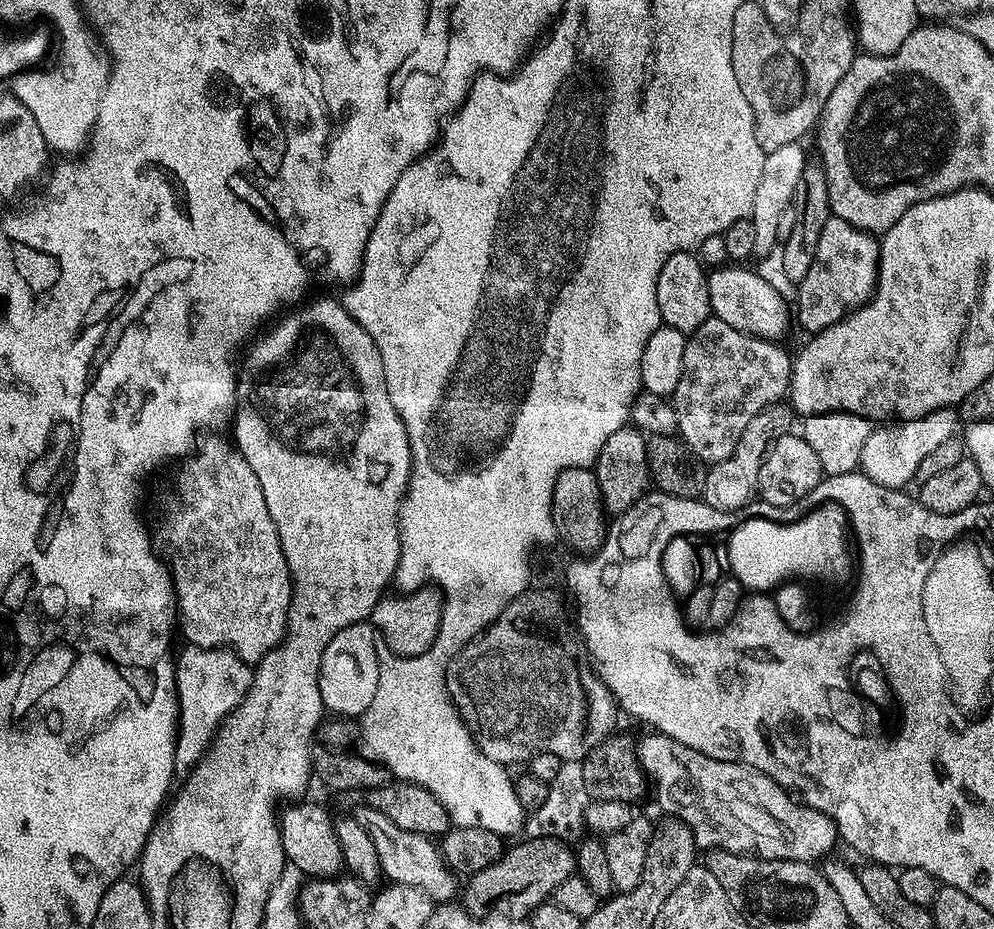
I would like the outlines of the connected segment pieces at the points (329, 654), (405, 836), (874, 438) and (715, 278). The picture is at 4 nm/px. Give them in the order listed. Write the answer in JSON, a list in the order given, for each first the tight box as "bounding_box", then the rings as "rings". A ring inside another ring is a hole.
[{"bounding_box":[319,621,380,716],"rings":[[[360,621],[332,636],[325,646],[319,668],[319,692],[327,711],[346,716],[362,716],[374,700],[380,658],[376,652],[376,632],[371,623]]]},{"bounding_box":[358,807,456,902],"rings":[[[379,807],[368,808],[358,816],[359,822],[368,831],[368,837],[374,842],[374,850],[378,854],[378,862],[385,877],[389,876],[392,884],[405,884],[411,888],[422,890],[433,901],[444,902],[456,892],[456,876],[445,859],[441,849],[431,844],[429,837],[423,832],[407,832],[388,817],[388,813]]]},{"bounding_box":[859,408,956,489],"rings":[[[940,408],[917,419],[897,421],[894,426],[886,424],[875,427],[860,450],[859,469],[872,481],[887,488],[905,489],[911,479],[917,477],[922,458],[930,454],[934,445],[940,445],[955,437],[956,410]]]},{"bounding_box":[707,266,788,341],"rings":[[[748,266],[713,267],[707,273],[711,315],[726,322],[726,326],[734,326],[734,330],[742,330],[764,340],[779,341],[779,336],[788,328],[788,308],[770,281],[763,280],[758,273],[744,267]]]}]

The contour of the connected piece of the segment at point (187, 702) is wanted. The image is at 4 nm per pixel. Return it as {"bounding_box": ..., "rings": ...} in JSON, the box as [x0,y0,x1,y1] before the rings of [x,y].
{"bounding_box":[176,646,242,769],"rings":[[[220,646],[197,651],[193,660],[188,660],[176,669],[176,699],[178,701],[178,731],[176,733],[177,769],[191,769],[192,765],[208,750],[214,739],[214,729],[222,719],[220,699],[232,684],[232,675],[242,668],[239,656]]]}

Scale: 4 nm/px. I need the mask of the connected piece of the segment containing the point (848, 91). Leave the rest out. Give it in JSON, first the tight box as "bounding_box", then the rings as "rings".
{"bounding_box":[815,54,916,234],"rings":[[[860,54],[855,57],[852,67],[846,70],[834,90],[823,102],[818,123],[815,125],[816,144],[820,147],[820,160],[824,163],[822,175],[827,187],[828,203],[834,206],[837,217],[850,222],[855,228],[865,229],[873,234],[883,234],[892,227],[898,218],[902,218],[900,208],[908,208],[908,200],[916,203],[916,188],[896,188],[896,192],[864,192],[852,176],[848,176],[848,164],[844,164],[844,144],[840,144],[840,132],[844,132],[844,124],[848,124],[848,116],[852,116],[852,108],[856,108],[856,100],[860,100],[860,92],[872,84],[872,80],[880,80],[882,60],[879,56]]]}

